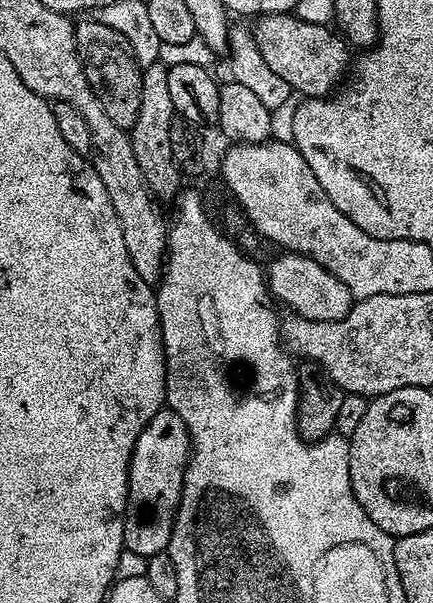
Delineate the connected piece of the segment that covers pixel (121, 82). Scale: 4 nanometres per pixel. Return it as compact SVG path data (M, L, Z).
M92 19L83 20L86 21L75 25L75 42L85 79L93 95L97 95L101 107L105 107L105 115L109 115L109 119L113 119L117 127L130 131L137 123L137 115L141 111L143 69L134 57L133 47L125 35L104 23Z

